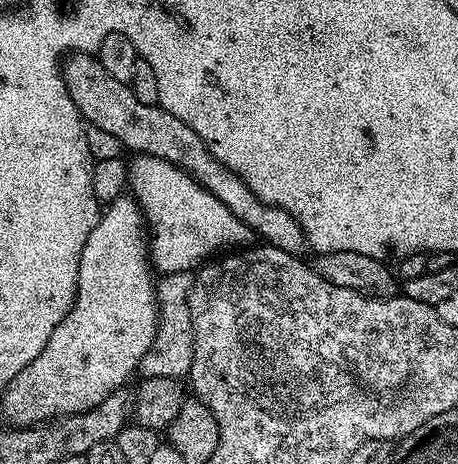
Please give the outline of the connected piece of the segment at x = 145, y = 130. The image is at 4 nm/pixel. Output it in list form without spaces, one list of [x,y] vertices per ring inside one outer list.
[[[76,52],[70,55],[62,63],[61,73],[69,88],[69,96],[73,96],[73,104],[77,104],[79,115],[83,117],[84,122],[109,132],[120,141],[123,148],[128,151],[136,150],[136,155],[160,158],[181,168],[206,190],[213,192],[213,196],[217,196],[217,200],[221,200],[221,204],[225,204],[225,208],[229,208],[229,212],[233,212],[237,220],[241,220],[251,229],[252,235],[259,237],[260,234],[263,237],[260,239],[266,245],[276,246],[281,248],[281,252],[296,256],[308,253],[307,234],[301,224],[297,224],[297,220],[289,216],[289,212],[271,206],[268,202],[262,202],[241,176],[225,168],[225,164],[221,164],[221,160],[217,160],[213,152],[209,152],[201,136],[197,136],[197,132],[193,132],[189,124],[181,124],[177,116],[173,116],[160,105],[141,104],[141,100],[137,100],[128,83],[113,80],[113,76],[109,76],[109,72],[101,68],[95,54]]]

